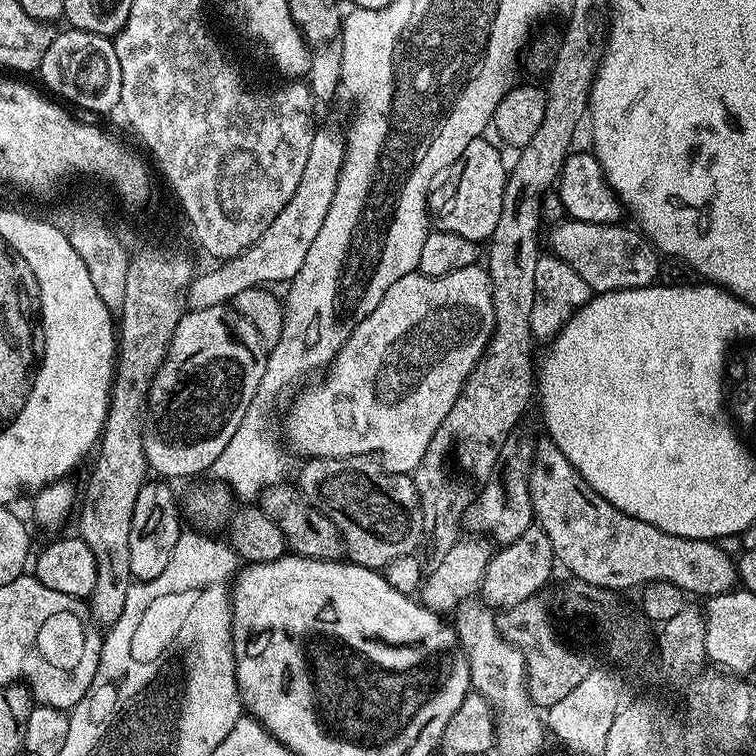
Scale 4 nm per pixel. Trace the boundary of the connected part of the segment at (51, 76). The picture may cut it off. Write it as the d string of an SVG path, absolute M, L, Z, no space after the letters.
M71 27L65 31L57 31L53 35L50 46L40 59L38 77L53 97L61 96L56 98L69 100L64 102L77 104L88 112L107 113L110 108L110 81L114 72L110 67L110 52L105 37Z

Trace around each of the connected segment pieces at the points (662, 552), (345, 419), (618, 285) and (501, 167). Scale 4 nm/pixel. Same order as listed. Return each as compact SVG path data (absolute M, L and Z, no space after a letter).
M541 438L534 444L534 459L528 475L528 489L532 503L532 515L535 523L550 538L552 555L568 572L573 572L584 584L593 584L593 589L603 589L609 585L640 583L673 584L685 594L693 592L696 596L707 598L721 596L737 587L737 565L720 549L719 543L710 540L686 540L681 536L669 536L662 530L650 526L633 516L627 516L618 510L606 498L602 498L578 474L578 470L569 462L554 441Z
M479 263L466 266L462 270L447 272L444 276L421 276L419 271L406 274L386 290L382 302L374 306L374 310L362 322L352 326L347 340L339 345L338 351L327 365L328 373L321 384L308 388L296 396L296 401L288 408L288 440L296 452L301 452L304 458L323 458L326 460L339 460L341 458L368 458L364 456L377 456L379 467L389 474L415 473L418 462L422 462L422 454L426 454L426 446L430 446L430 438L442 426L446 414L450 414L450 406L458 398L466 378L474 370L474 366L484 356L488 339L492 336L494 308L492 306L492 287L488 281L488 269Z
M565 219L555 225L548 236L548 244L552 247L549 248L551 255L570 266L596 294L621 292L631 288L651 288L659 277L656 275L660 272L661 257L635 227L624 227Z
M488 138L472 140L439 181L440 189L438 184L431 193L430 220L439 231L471 242L487 242L494 234L494 226L498 226L498 218L502 218L508 172L506 160L504 164L500 157L501 149L493 144Z

